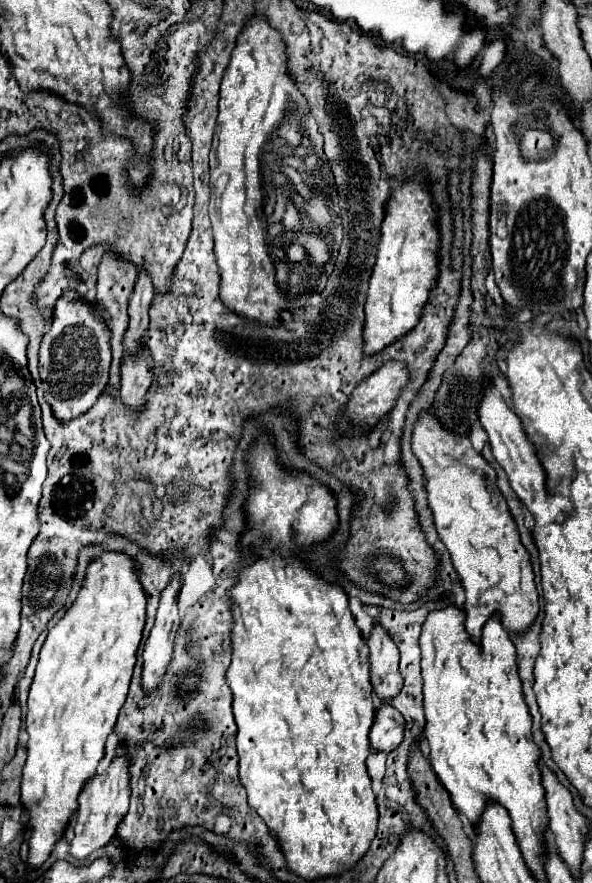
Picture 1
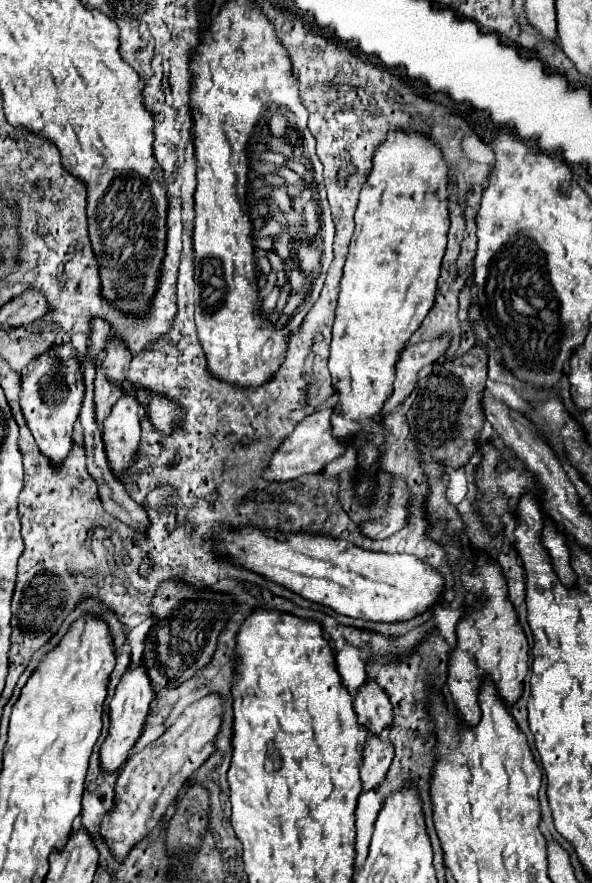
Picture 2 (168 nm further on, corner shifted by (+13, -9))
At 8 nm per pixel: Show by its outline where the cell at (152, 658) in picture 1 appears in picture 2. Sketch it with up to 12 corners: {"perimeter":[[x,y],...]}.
{"perimeter":[[140,662],[126,670],[110,702],[100,770],[126,764],[152,698]]}

